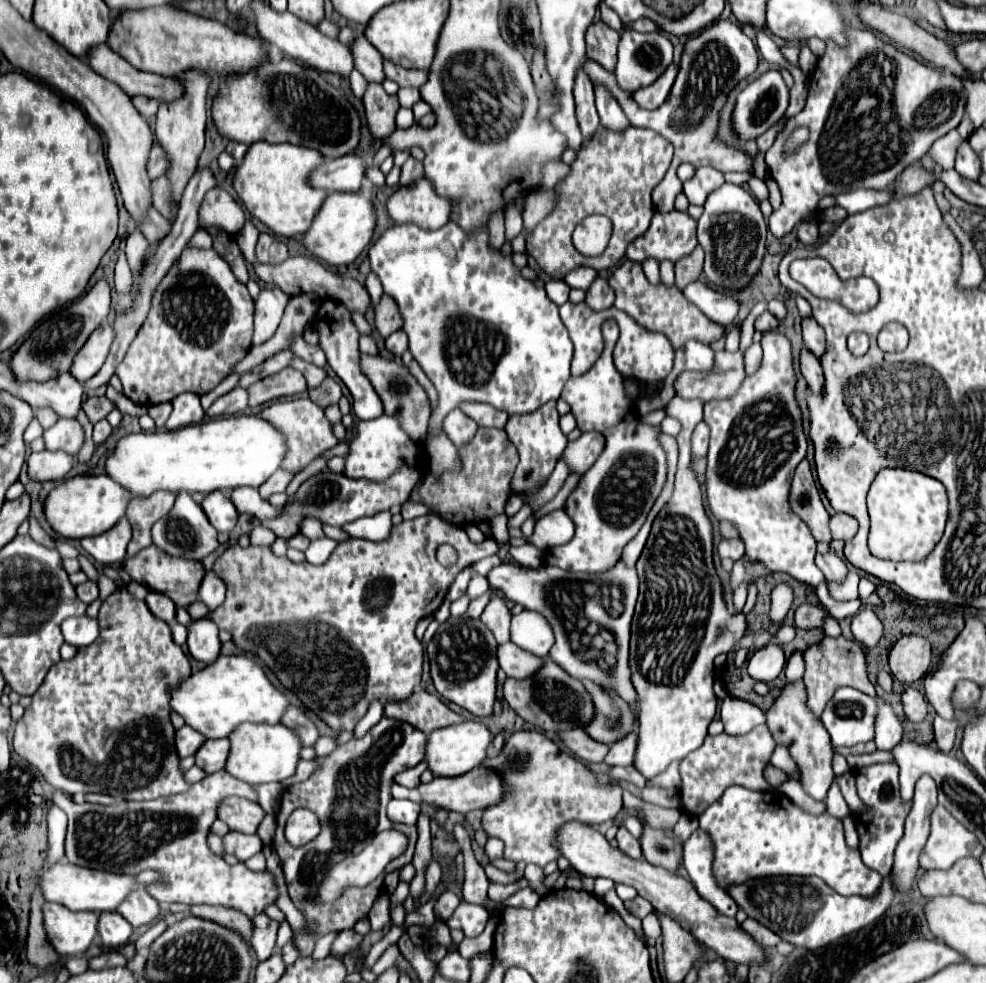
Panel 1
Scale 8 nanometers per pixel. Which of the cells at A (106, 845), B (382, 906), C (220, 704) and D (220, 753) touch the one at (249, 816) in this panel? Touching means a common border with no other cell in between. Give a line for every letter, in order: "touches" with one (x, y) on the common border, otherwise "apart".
A: touches (232, 796)
B: apart
C: apart
D: apart

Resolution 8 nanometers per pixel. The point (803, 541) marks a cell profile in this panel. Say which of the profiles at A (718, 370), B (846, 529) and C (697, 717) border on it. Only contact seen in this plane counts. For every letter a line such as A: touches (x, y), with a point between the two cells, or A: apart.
A: touches (728, 396)
B: apart
C: touches (704, 505)

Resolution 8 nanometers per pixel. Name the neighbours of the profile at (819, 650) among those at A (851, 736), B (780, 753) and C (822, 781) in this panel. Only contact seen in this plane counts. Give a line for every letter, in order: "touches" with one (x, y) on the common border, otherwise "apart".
A: touches (842, 686)
B: apart
C: touches (805, 701)

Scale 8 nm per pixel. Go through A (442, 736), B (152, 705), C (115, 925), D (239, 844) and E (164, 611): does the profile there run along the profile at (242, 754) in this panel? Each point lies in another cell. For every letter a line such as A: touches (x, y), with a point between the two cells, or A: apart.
A: apart
B: apart
C: apart
D: apart
E: apart

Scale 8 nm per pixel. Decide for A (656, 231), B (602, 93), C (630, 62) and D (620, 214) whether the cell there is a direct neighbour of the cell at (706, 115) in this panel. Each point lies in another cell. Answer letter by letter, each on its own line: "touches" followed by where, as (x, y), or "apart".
A: touches (664, 212)
B: touches (616, 99)
C: touches (618, 86)
D: touches (670, 162)

